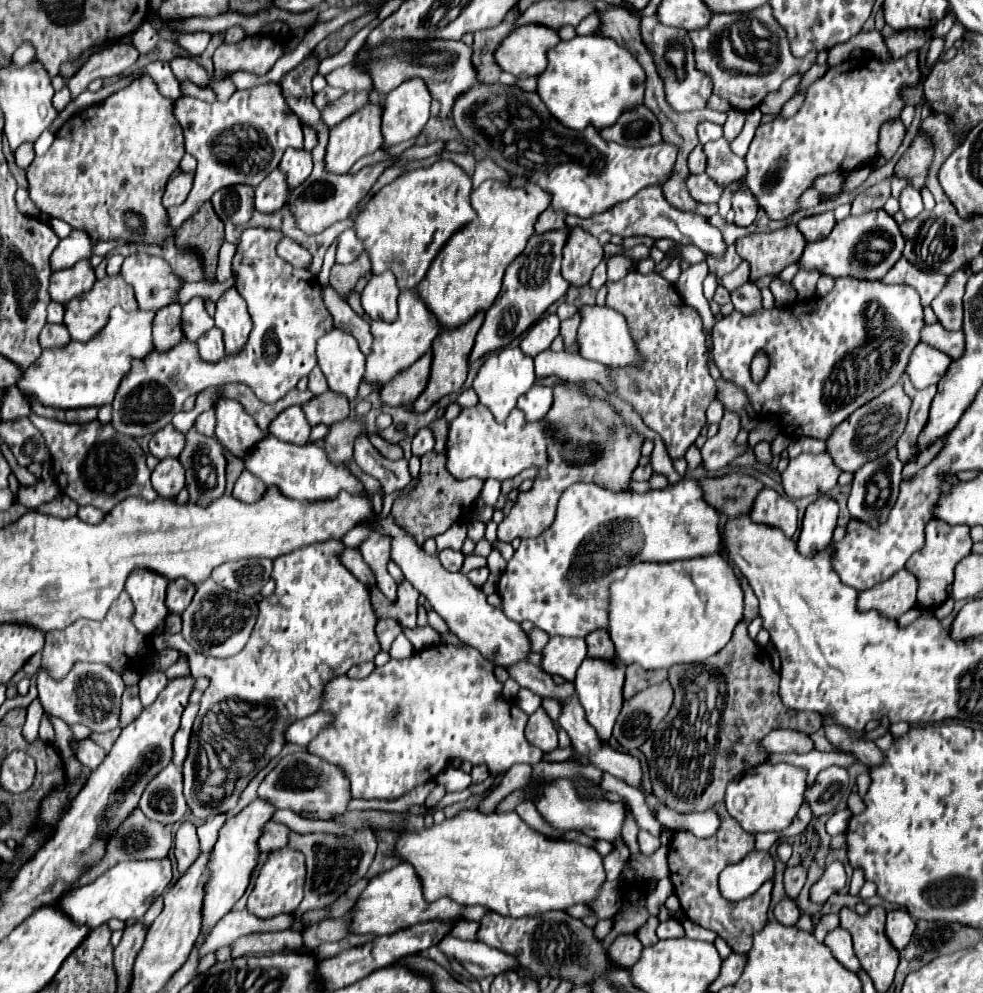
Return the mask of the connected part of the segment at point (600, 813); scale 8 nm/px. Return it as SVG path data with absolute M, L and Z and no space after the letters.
M566 778L542 784L542 788L536 796L536 808L542 814L542 818L558 830L582 830L584 834L588 834L592 838L608 840L608 842L614 842L614 840L622 838L622 826L628 818L624 802L608 802L608 800L588 802L588 800L580 800L574 786L572 786L572 782L566 780Z

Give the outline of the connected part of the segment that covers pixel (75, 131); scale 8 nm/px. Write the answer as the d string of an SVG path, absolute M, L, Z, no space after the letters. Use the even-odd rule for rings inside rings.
M142 76L138 80L134 80L132 84L128 84L126 88L110 94L104 102L100 104L94 104L94 106L88 106L84 108L82 112L74 114L56 134L56 140L54 144L50 146L50 150L44 154L44 156L36 156L34 162L26 168L26 174L28 174L28 182L30 182L30 198L32 202L36 204L36 208L40 212L46 212L54 218L62 218L64 222L68 222L72 228L76 230L86 230L92 240L126 240L126 242L132 242L132 244L164 244L166 240L170 240L174 236L174 228L170 228L170 222L168 222L168 212L166 208L162 206L162 194L164 194L164 186L170 178L170 174L178 168L182 156L184 156L184 136L182 136L182 126L178 124L178 120L174 118L172 114L172 108L174 104L170 100L166 100L164 96L160 96L160 92L156 90L156 84L150 76Z

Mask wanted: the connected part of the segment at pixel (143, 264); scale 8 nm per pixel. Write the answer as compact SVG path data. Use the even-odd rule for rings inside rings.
M132 254L124 260L120 276L134 288L142 310L158 310L176 302L180 280L172 274L168 262L158 256Z

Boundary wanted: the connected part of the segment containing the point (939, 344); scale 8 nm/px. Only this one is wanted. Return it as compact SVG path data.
M930 324L922 330L922 342L936 346L938 350L946 352L948 356L952 356L954 360L962 356L964 352L964 332L950 332L946 328L942 328L942 324Z

